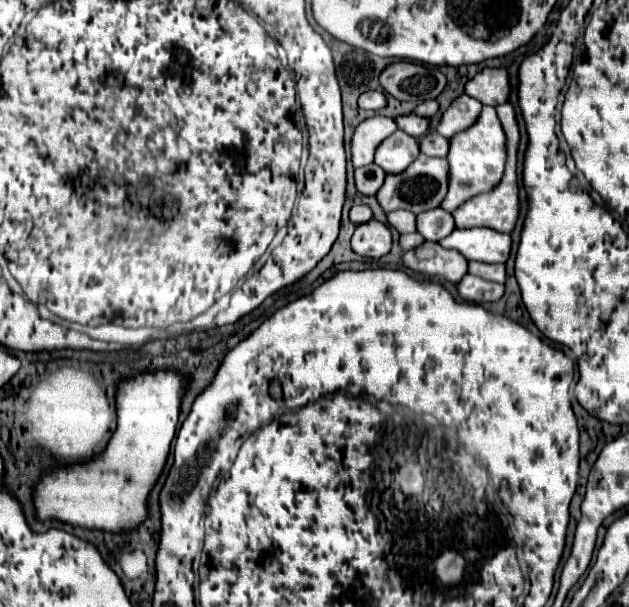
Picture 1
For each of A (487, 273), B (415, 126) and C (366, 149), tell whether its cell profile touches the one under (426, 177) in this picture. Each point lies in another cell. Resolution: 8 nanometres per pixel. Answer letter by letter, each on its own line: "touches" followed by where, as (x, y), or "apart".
A: apart
B: apart
C: apart

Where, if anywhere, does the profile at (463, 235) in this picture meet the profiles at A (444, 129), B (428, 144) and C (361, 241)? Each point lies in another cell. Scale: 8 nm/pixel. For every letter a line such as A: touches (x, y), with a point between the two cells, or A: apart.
A: apart
B: apart
C: apart

